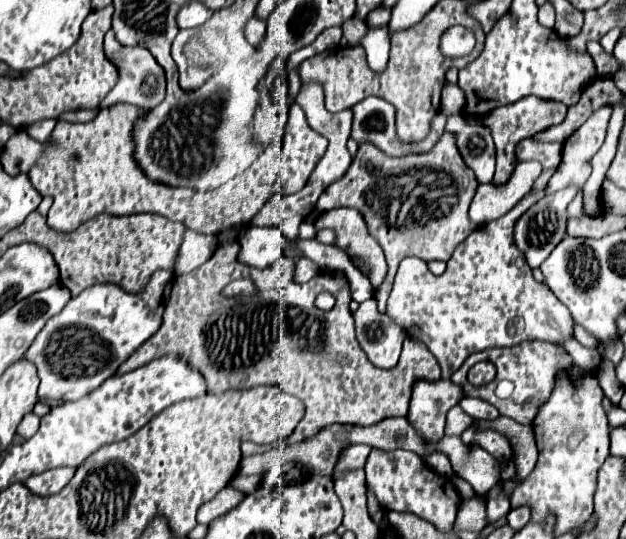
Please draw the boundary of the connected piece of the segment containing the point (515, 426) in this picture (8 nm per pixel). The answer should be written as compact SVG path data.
M500 416L494 422L478 422L482 428L492 428L498 430L500 434L508 436L508 440L512 442L512 460L516 464L516 472L518 472L518 482L524 480L536 466L538 460L538 450L536 450L536 442L534 442L534 434L532 434L532 426L522 426L506 416Z

